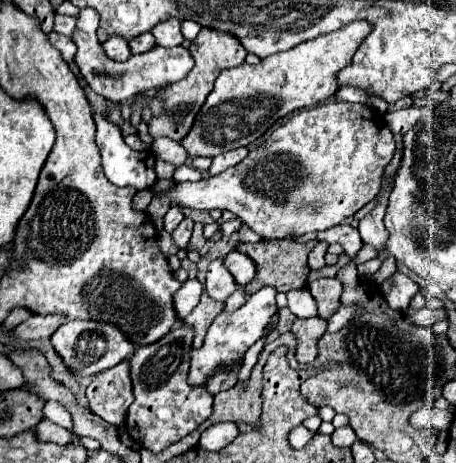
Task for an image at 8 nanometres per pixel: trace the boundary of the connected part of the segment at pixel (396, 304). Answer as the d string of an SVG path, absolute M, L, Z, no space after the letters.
M399 272L393 274L393 280L395 280L395 286L393 286L393 290L389 292L387 306L389 306L391 310L405 312L405 310L409 308L411 298L419 292L419 286L417 286L409 276L399 274Z

